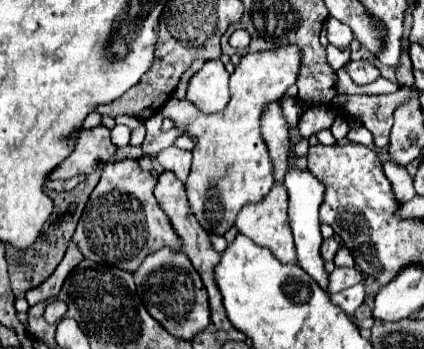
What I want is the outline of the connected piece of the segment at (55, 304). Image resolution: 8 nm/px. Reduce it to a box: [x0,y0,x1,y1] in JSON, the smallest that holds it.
[44,301,68,323]

